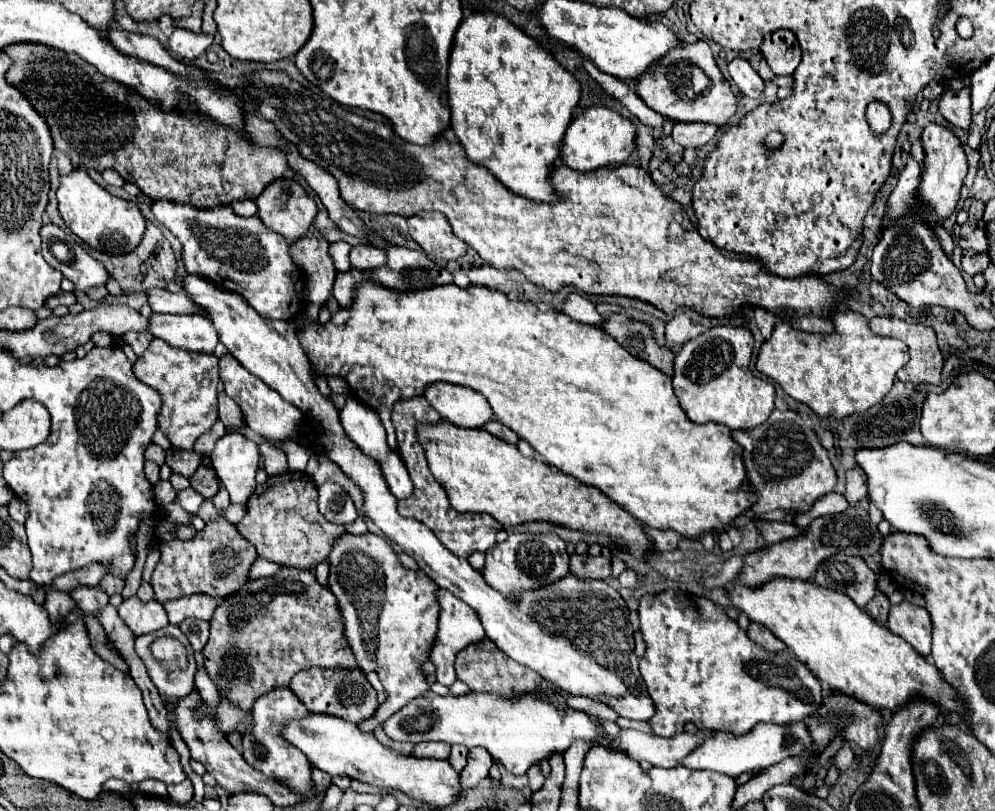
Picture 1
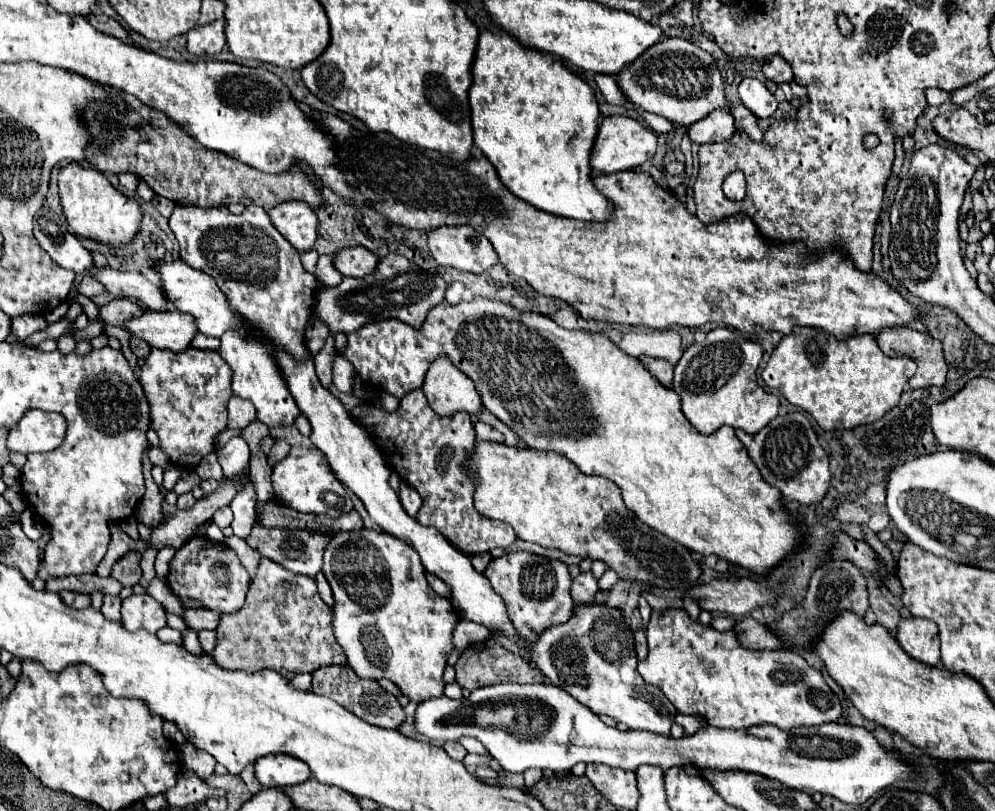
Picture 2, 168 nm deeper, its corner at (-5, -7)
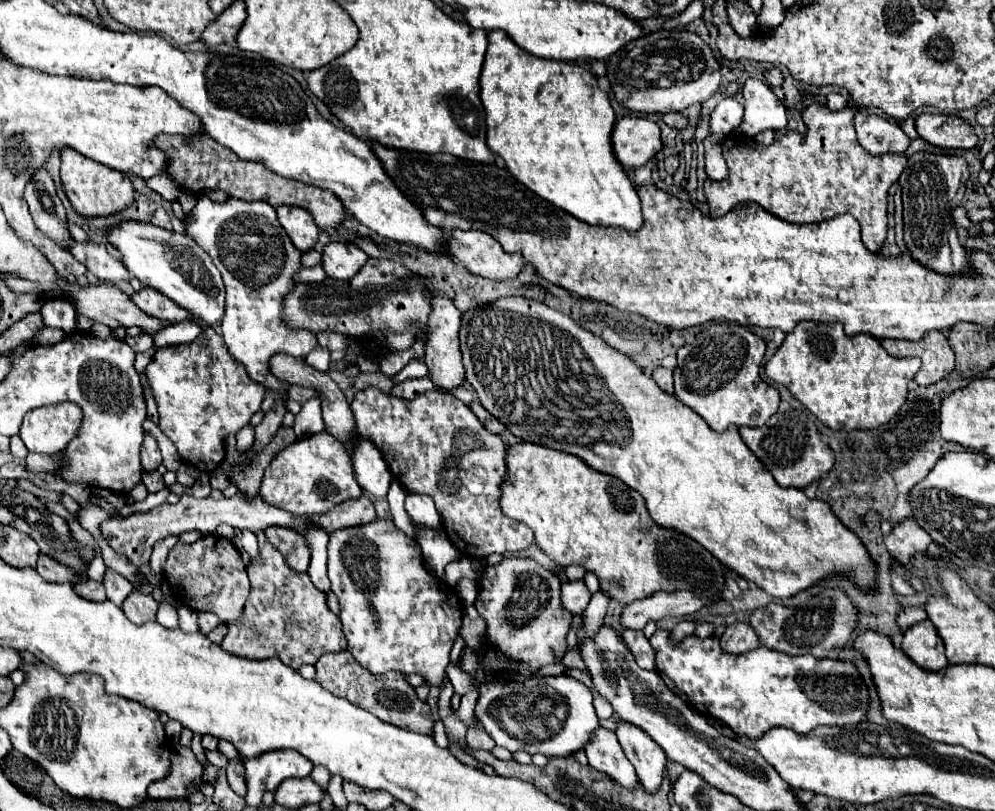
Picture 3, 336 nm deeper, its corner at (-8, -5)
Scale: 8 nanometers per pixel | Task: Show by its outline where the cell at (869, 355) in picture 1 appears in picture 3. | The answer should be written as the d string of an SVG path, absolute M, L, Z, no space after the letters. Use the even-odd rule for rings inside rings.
M801 321L767 361L765 373L775 383L785 385L825 427L855 431L885 425L905 403L907 383L919 367L919 357L903 361L891 357L871 335L845 335L841 323Z

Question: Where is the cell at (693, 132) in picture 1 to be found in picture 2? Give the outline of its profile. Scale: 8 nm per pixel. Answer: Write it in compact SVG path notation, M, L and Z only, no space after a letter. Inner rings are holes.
M716 109L704 121L698 121L688 127L688 137L692 143L714 143L714 141L726 141L736 131L734 117L728 111Z

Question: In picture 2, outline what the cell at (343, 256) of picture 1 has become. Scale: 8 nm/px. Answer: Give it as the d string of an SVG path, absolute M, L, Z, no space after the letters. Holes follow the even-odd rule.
M320 255L316 273L318 273L318 277L320 277L326 285L330 285L330 287L338 285L338 283L344 279L344 275L334 267L334 255Z

